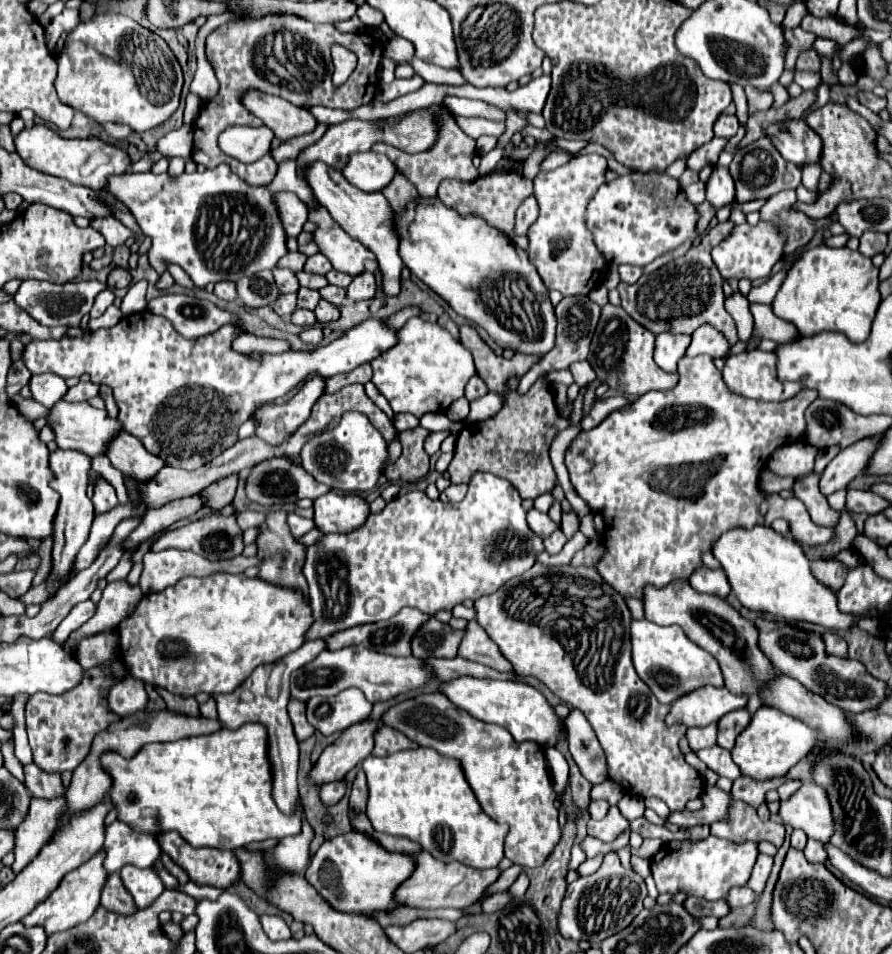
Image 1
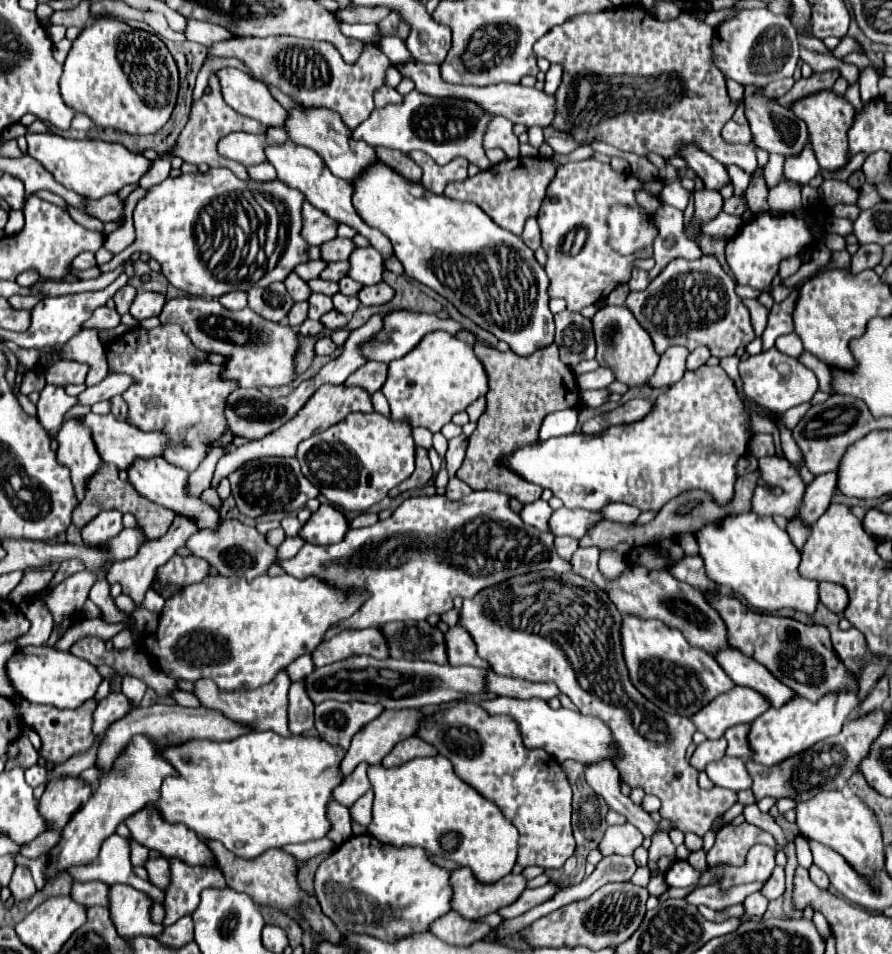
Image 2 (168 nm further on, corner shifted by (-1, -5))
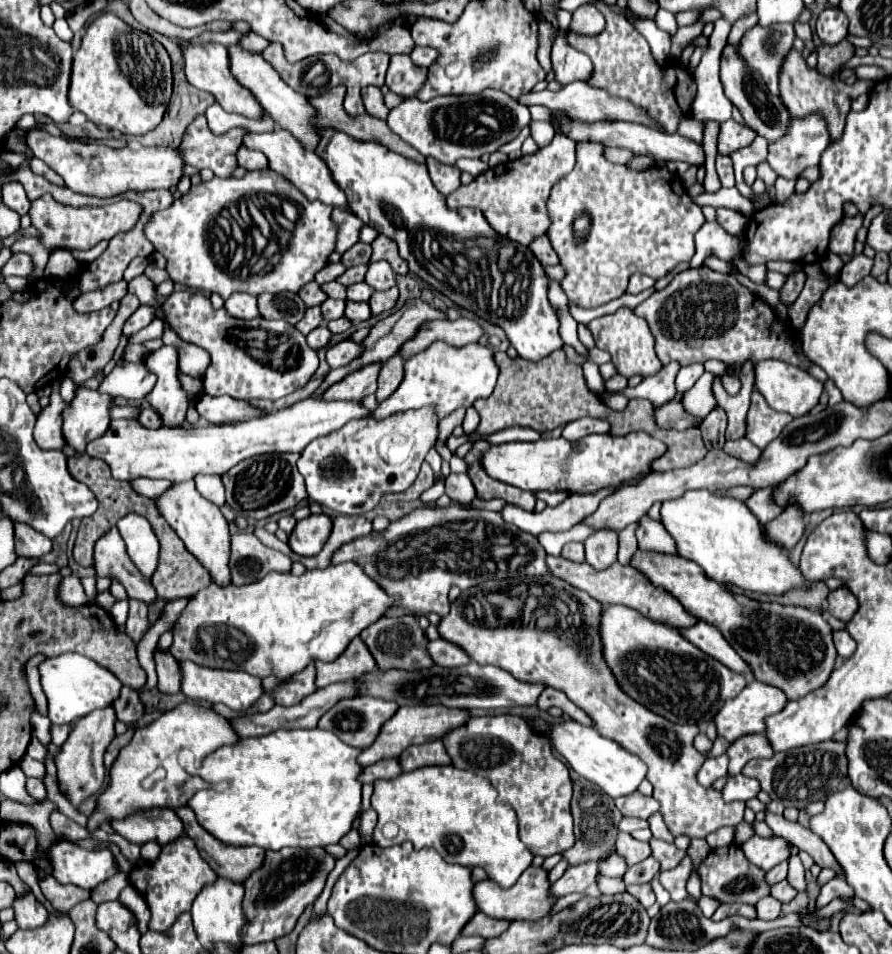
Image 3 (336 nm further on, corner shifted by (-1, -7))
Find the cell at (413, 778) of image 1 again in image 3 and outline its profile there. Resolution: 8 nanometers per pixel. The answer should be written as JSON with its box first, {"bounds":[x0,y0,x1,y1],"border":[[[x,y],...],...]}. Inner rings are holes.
{"bounds":[371,765,533,887],"border":[[[431,765],[395,779],[377,779],[371,805],[379,815],[373,841],[379,847],[411,841],[419,851],[433,847],[445,861],[483,867],[499,887],[511,887],[531,865],[533,855],[517,835],[515,811],[499,797],[495,787],[471,771],[453,765]]]}

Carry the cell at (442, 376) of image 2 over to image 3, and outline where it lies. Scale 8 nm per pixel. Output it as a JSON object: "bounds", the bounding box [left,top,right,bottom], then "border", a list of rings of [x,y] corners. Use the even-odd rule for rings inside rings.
{"bounds":[373,341,499,421],"border":[[[441,341],[431,343],[425,351],[413,355],[405,361],[405,377],[397,391],[389,395],[383,403],[379,403],[377,411],[373,413],[375,419],[383,419],[397,411],[419,409],[419,407],[435,407],[437,421],[445,419],[459,407],[471,407],[477,399],[489,397],[497,383],[499,369],[493,361],[493,351],[479,343],[469,343],[463,347],[453,347]]]}

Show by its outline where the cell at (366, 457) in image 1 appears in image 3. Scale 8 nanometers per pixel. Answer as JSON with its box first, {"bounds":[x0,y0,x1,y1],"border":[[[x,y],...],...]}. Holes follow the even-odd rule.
{"bounds":[297,407,437,515],"border":[[[433,407],[403,411],[403,413],[389,415],[385,419],[375,419],[373,415],[369,415],[363,419],[353,419],[345,427],[325,437],[313,439],[313,443],[309,443],[303,449],[297,461],[297,467],[299,467],[299,473],[305,477],[307,493],[313,501],[331,509],[333,513],[365,515],[379,505],[383,495],[401,493],[415,481],[419,467],[427,451],[435,445],[435,441],[437,441],[437,421],[433,419]]]}

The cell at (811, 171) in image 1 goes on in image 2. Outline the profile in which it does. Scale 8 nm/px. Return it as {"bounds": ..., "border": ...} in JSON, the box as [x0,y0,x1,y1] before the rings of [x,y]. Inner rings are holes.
{"bounds":[783,143,819,185],"border":[[[811,143],[805,145],[805,149],[801,153],[797,153],[797,157],[785,157],[783,171],[785,171],[785,175],[791,175],[793,181],[807,185],[819,173],[819,163],[815,159]]]}

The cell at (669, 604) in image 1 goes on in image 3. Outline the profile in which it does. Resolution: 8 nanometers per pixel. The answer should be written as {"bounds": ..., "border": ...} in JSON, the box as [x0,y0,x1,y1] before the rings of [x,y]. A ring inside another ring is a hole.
{"bounds":[549,555,697,629],"border":[[[549,555],[549,569],[551,569],[553,575],[557,575],[559,579],[567,581],[573,587],[579,587],[579,589],[587,591],[593,599],[597,599],[603,605],[625,605],[625,607],[641,611],[645,617],[649,617],[653,621],[659,621],[659,623],[665,623],[665,625],[671,625],[671,627],[679,627],[679,629],[693,627],[697,623],[695,615],[691,615],[679,603],[679,599],[669,595],[669,591],[665,591],[663,587],[655,587],[653,583],[649,583],[649,579],[631,565],[613,563],[609,569],[597,571],[587,561],[573,563],[565,557],[551,557]]]}

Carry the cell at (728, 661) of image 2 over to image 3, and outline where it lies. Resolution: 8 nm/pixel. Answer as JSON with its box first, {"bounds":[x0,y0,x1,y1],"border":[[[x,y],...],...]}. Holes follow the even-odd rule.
{"bounds":[681,621,751,677],"border":[[[699,621],[697,625],[693,625],[689,629],[681,629],[681,633],[695,647],[699,647],[703,653],[711,655],[713,659],[717,659],[719,663],[723,663],[725,667],[729,667],[733,673],[739,673],[739,675],[749,673],[749,677],[751,677],[749,663],[745,663],[745,659],[741,659],[733,651],[733,647],[725,641],[725,637],[717,631],[717,627],[705,623],[705,621]]]}

